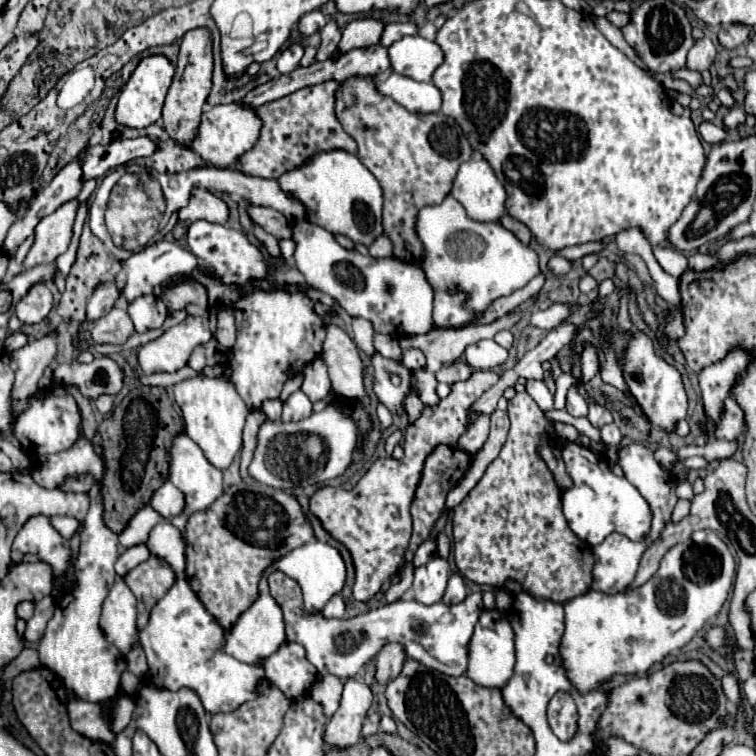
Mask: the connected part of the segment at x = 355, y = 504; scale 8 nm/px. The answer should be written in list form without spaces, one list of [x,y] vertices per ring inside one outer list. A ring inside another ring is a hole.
[[[473,372],[473,376],[465,382],[457,382],[451,386],[451,394],[439,402],[435,408],[423,410],[421,418],[415,424],[407,426],[405,436],[405,456],[401,460],[375,460],[369,472],[357,482],[353,490],[341,488],[319,488],[311,496],[311,512],[323,522],[323,528],[341,544],[345,544],[353,556],[355,564],[355,586],[353,596],[359,602],[369,602],[387,582],[395,576],[397,566],[407,550],[411,538],[411,498],[415,498],[415,490],[419,486],[419,478],[423,472],[423,458],[431,454],[435,446],[441,442],[457,442],[459,436],[467,430],[467,412],[471,404],[489,390],[499,380],[495,372]]]

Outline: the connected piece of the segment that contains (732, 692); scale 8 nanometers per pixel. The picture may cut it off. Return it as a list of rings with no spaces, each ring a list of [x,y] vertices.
[[[727,674],[721,678],[721,686],[723,686],[723,692],[727,694],[727,700],[735,706],[739,706],[739,684],[737,684],[737,678],[735,674]]]

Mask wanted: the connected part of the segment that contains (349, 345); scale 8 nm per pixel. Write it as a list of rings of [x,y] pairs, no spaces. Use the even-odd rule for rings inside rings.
[[[335,324],[327,326],[327,336],[323,342],[321,358],[329,368],[329,378],[333,384],[333,396],[339,402],[363,400],[363,366],[355,342],[345,330]]]

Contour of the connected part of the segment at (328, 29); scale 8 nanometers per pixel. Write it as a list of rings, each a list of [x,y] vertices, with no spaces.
[[[329,20],[327,26],[321,30],[321,38],[323,38],[323,42],[321,42],[319,50],[317,50],[317,60],[327,60],[327,58],[331,58],[335,54],[337,44],[341,40],[339,24],[335,20]]]

